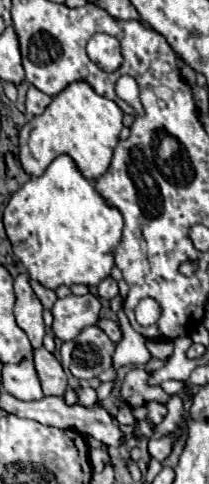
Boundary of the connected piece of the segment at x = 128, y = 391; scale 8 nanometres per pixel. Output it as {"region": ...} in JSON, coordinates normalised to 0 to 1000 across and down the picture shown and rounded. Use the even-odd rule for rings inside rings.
{"region":[[[627,762],[598,775],[579,820],[617,824],[636,841],[665,841],[665,837],[713,833],[713,829],[751,829],[751,833],[799,833],[809,829],[809,816],[761,795],[713,795],[703,791],[713,775],[722,771],[694,767],[694,762]]]}

